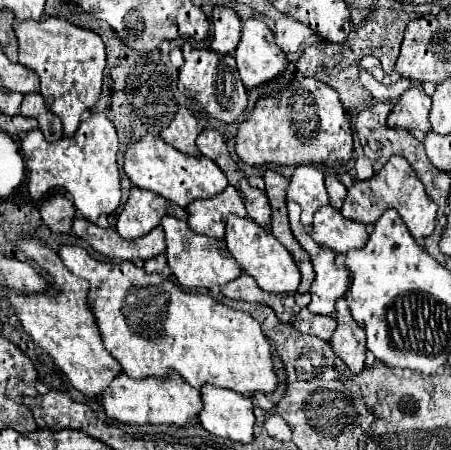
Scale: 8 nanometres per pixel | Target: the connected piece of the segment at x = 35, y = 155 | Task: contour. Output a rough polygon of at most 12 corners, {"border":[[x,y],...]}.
{"border":[[103,113],[53,143],[27,131],[29,193],[65,189],[95,223],[121,205],[119,139]]}

